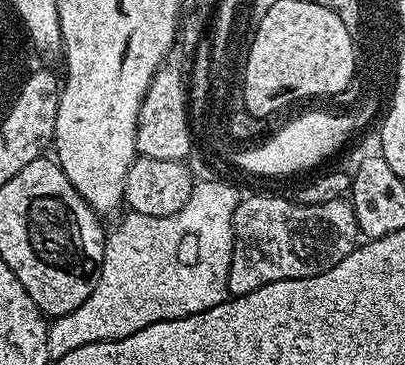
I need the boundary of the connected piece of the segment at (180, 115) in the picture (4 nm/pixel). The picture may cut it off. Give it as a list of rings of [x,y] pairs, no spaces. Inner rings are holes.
[[[163,66],[150,80],[148,90],[138,111],[136,146],[142,156],[154,159],[185,161],[192,150],[192,131],[188,107],[188,84],[182,81],[184,72],[181,67]]]

